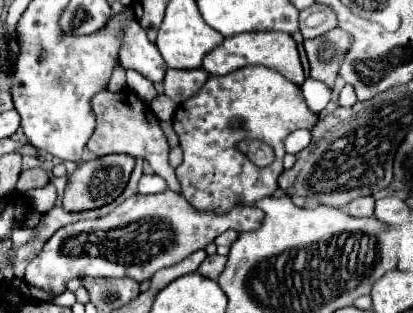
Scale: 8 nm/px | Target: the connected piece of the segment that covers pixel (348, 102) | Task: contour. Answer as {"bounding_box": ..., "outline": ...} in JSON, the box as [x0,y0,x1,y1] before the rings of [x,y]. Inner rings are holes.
{"bounding_box":[338,84,356,108],"outline":[[[346,84],[346,86],[342,88],[338,104],[340,104],[340,106],[344,106],[344,108],[350,108],[350,106],[354,106],[354,104],[356,104],[356,94],[354,94],[354,88],[350,88],[350,84]]]}

